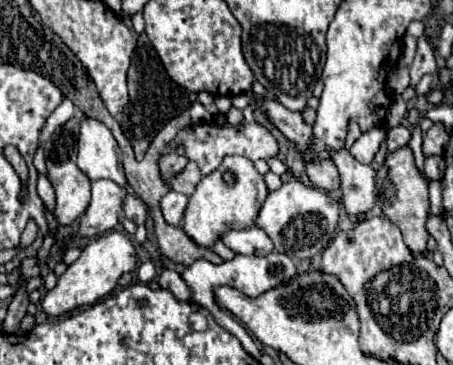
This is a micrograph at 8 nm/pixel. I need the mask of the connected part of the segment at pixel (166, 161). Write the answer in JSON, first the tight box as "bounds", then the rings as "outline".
{"bounds":[159,152,187,182],"outline":[[[171,152],[171,156],[161,156],[159,158],[159,174],[161,180],[167,182],[169,178],[175,178],[183,172],[183,168],[187,166],[187,156],[179,156],[179,152]]]}

